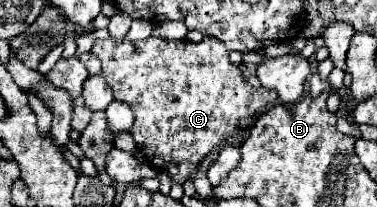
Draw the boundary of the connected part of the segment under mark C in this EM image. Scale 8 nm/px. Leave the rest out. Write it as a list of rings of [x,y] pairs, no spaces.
[[[153,35],[147,37],[147,39],[143,39],[143,41],[113,41],[113,39],[101,41],[101,39],[97,39],[95,45],[93,45],[93,49],[91,49],[91,53],[95,53],[95,55],[101,59],[101,63],[103,63],[103,77],[105,77],[107,85],[113,89],[113,97],[115,97],[117,101],[129,103],[131,109],[133,109],[133,113],[135,113],[135,123],[133,123],[133,127],[131,127],[131,135],[133,135],[133,139],[135,139],[135,143],[137,143],[137,149],[141,151],[141,155],[143,155],[153,167],[157,167],[157,169],[161,169],[161,171],[167,171],[167,173],[171,175],[171,179],[177,181],[177,183],[183,183],[183,181],[189,179],[189,177],[193,179],[193,177],[195,177],[197,163],[199,163],[211,149],[215,149],[221,139],[233,137],[233,143],[231,143],[231,145],[237,145],[237,141],[235,141],[235,129],[237,129],[237,127],[239,127],[239,129],[251,127],[251,125],[255,123],[255,119],[259,117],[259,113],[267,111],[267,105],[277,99],[277,93],[275,93],[275,91],[269,91],[269,89],[265,89],[265,87],[253,87],[253,85],[249,85],[249,83],[243,79],[241,71],[229,61],[225,43],[221,43],[219,39],[213,39],[213,37],[203,37],[203,41],[199,41],[199,43],[191,43],[191,41],[169,41],[169,39],[161,39],[161,37],[153,37]]]

